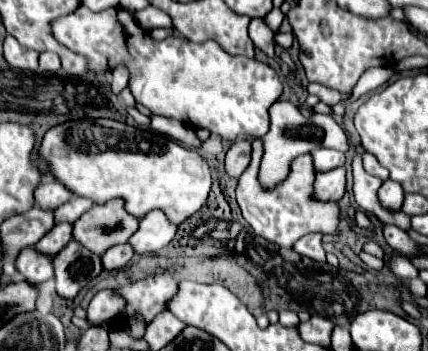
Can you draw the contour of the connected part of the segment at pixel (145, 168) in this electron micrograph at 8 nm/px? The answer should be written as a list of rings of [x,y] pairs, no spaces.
[[[73,120],[55,126],[45,134],[39,154],[47,162],[49,172],[73,194],[91,198],[95,204],[105,204],[111,198],[125,198],[127,212],[137,218],[143,218],[147,212],[159,208],[173,224],[181,224],[207,202],[211,190],[211,168],[197,150],[183,148],[165,134],[139,130],[115,120]]]

